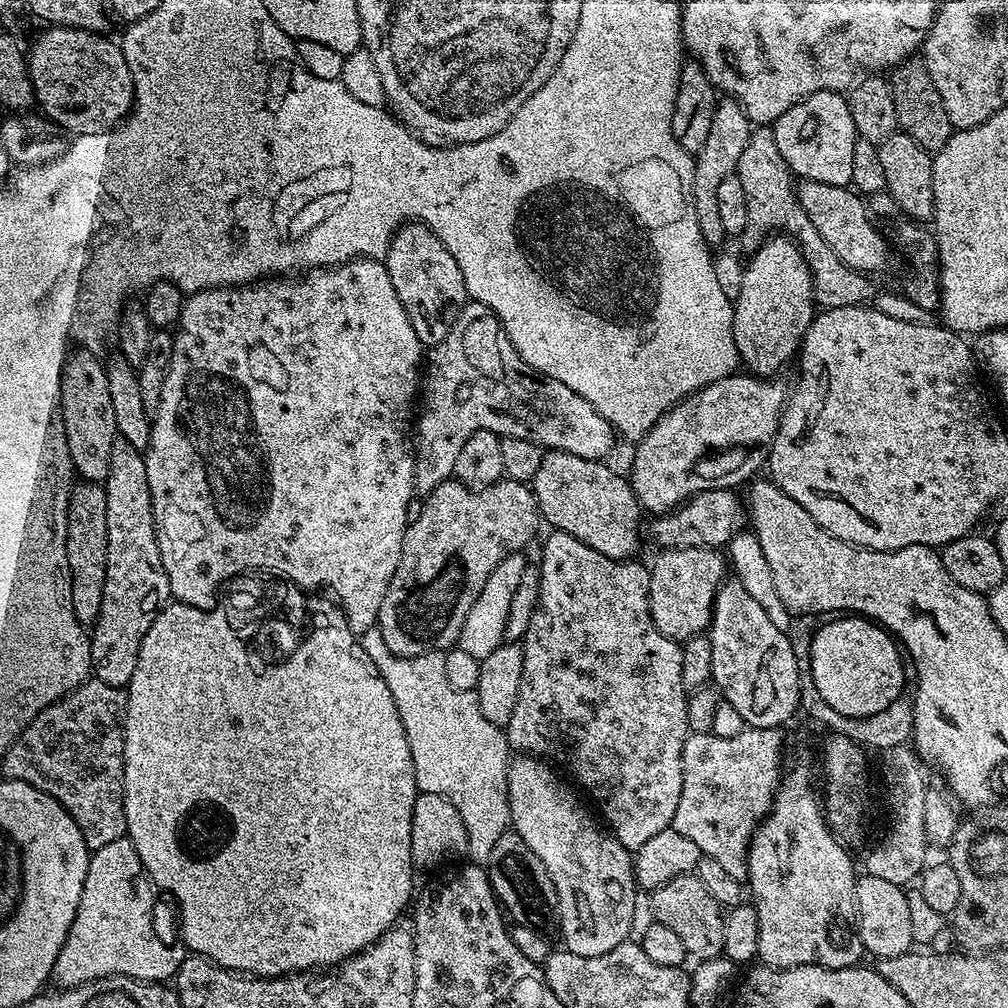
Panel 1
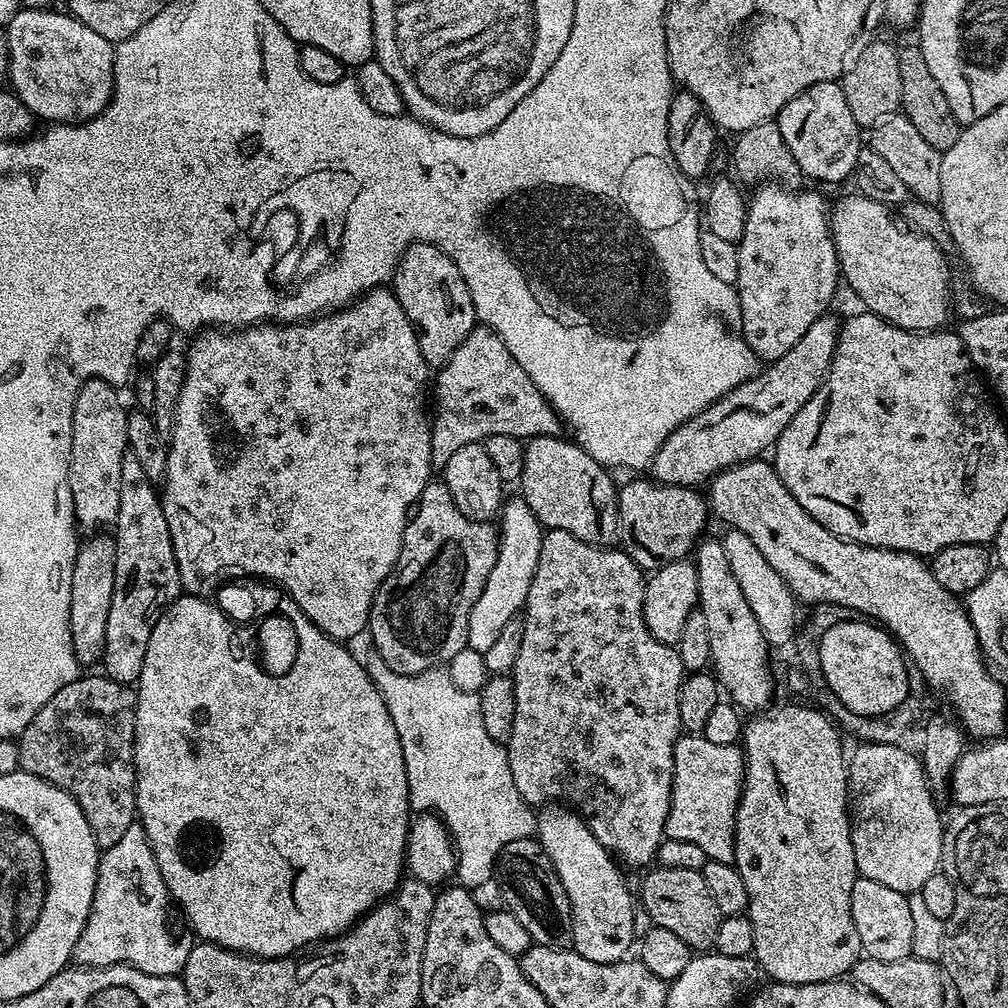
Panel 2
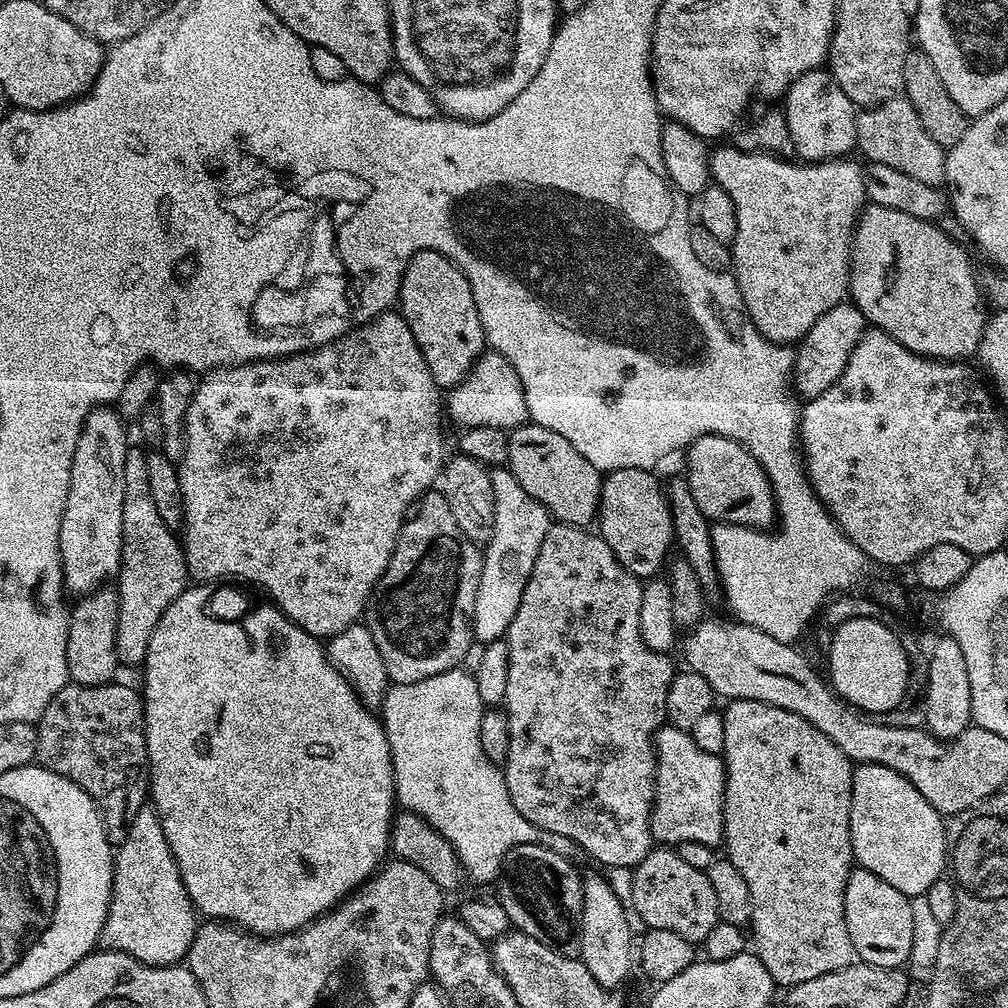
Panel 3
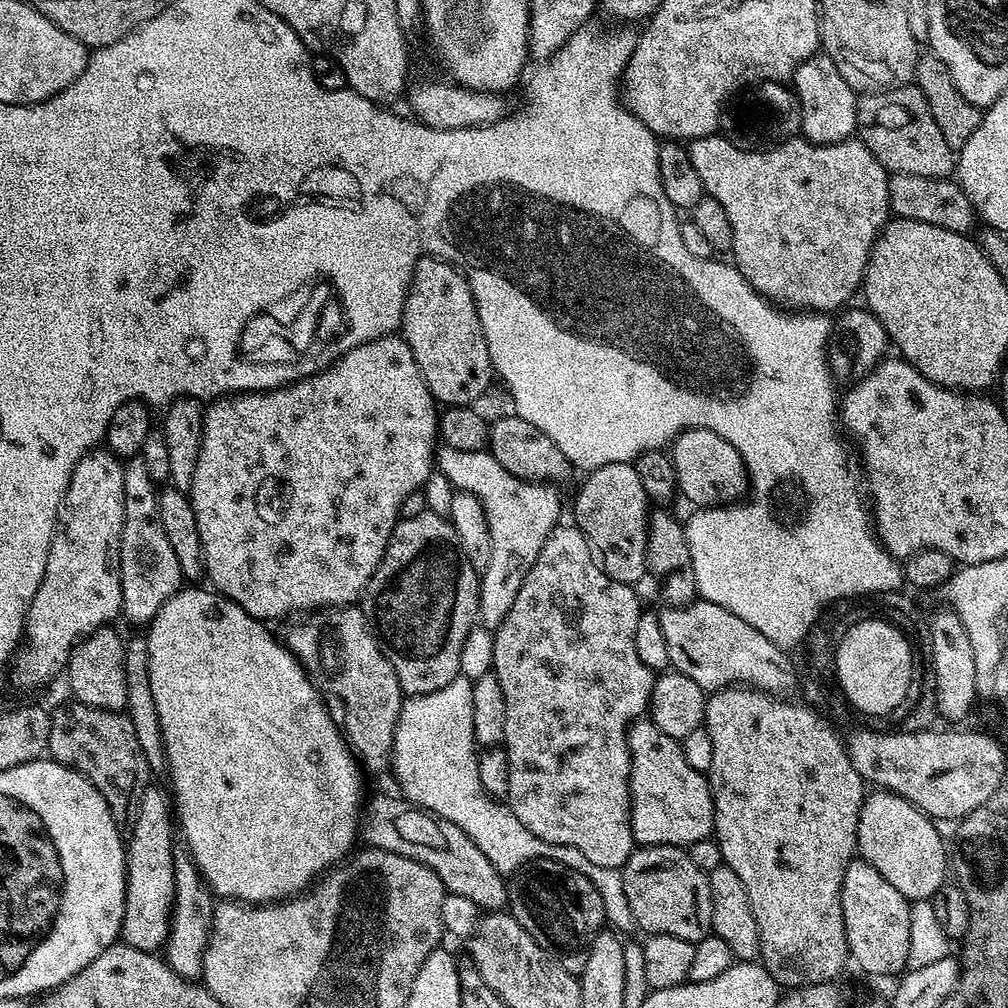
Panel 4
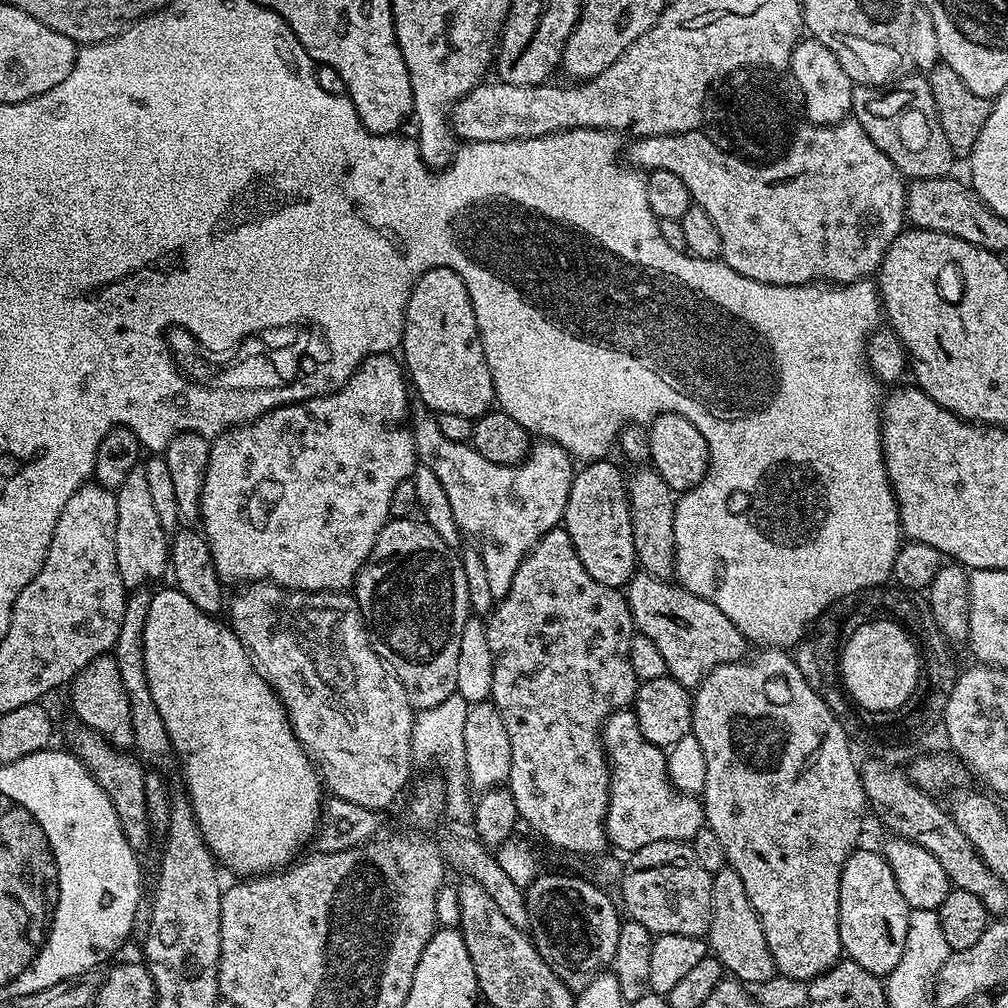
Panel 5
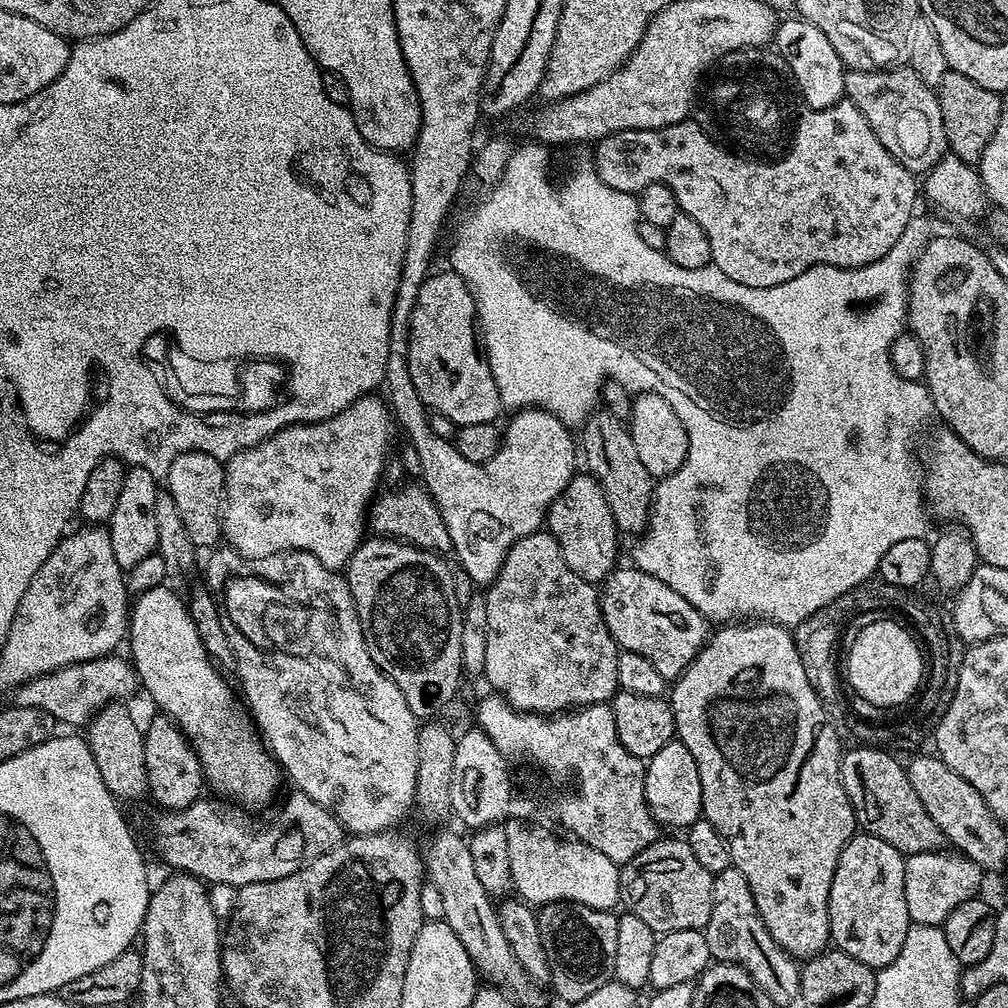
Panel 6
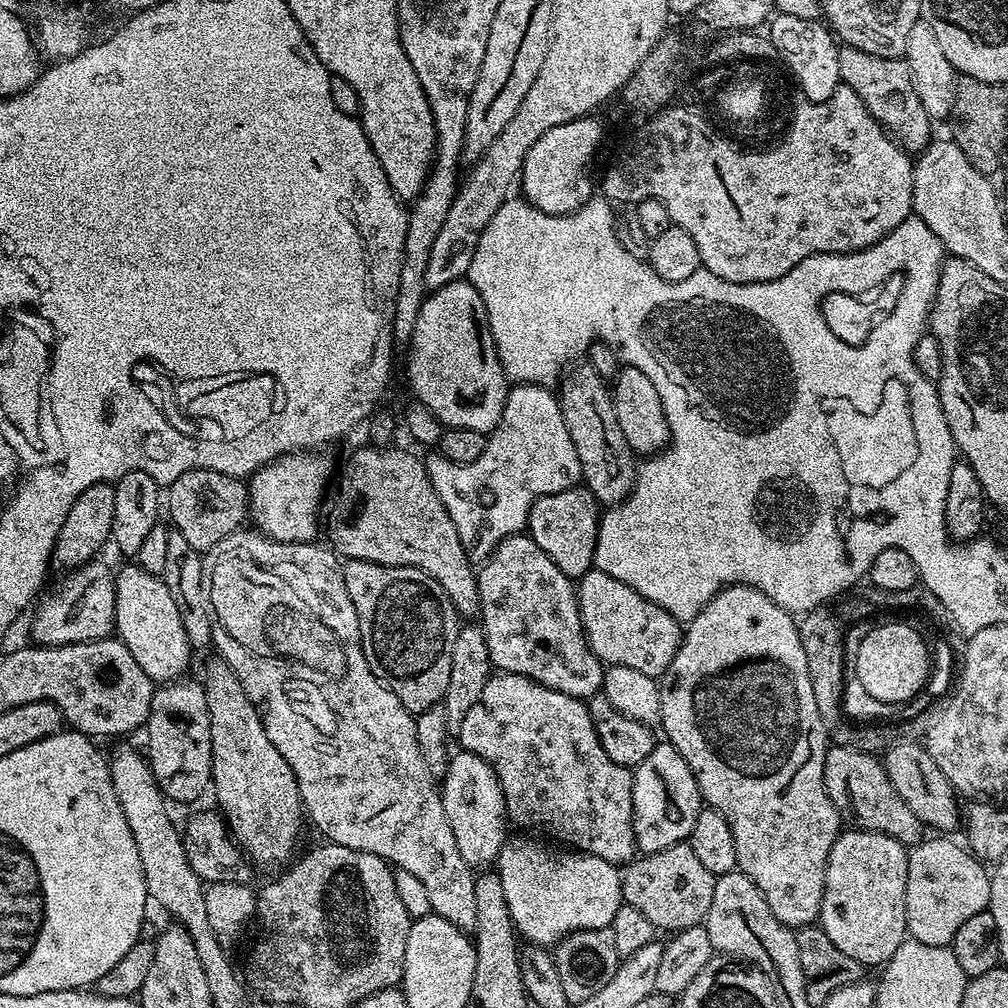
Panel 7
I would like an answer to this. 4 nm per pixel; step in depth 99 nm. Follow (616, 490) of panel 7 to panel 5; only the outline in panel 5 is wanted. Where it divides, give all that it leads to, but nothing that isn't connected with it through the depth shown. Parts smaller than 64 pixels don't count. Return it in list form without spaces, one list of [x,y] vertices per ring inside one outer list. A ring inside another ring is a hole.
[[[640,466],[633,476],[627,477],[630,522],[634,534],[636,563],[647,575],[671,581],[676,570],[676,547],[674,546],[674,514],[677,497],[670,486],[651,466]]]

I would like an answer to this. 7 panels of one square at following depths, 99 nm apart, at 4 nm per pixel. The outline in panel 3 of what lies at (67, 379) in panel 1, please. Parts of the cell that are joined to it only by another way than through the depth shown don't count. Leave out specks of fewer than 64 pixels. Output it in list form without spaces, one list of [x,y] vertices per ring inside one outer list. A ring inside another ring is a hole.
[[[112,406],[92,409],[78,434],[78,446],[74,446],[74,458],[70,466],[70,486],[66,494],[66,506],[62,514],[62,526],[58,530],[60,565],[64,586],[69,593],[87,594],[101,582],[117,575],[122,558],[122,502],[126,490],[126,454],[130,447],[126,422]]]

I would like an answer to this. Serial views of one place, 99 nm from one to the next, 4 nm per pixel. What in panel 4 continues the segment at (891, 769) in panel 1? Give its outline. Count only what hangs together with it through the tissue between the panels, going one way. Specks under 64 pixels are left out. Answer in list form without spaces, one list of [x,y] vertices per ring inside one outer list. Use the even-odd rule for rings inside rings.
[[[883,790],[873,793],[873,796],[872,793],[865,795],[858,818],[856,851],[859,859],[874,866],[874,870],[878,870],[878,874],[882,874],[882,878],[908,901],[931,900],[950,872],[950,856],[936,829],[939,827],[931,816],[918,810],[906,798]]]

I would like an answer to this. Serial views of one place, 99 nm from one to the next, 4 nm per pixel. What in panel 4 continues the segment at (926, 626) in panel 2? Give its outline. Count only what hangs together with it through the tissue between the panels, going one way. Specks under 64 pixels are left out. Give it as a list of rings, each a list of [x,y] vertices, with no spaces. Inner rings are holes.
[[[685,428],[670,445],[670,455],[676,487],[681,497],[685,496],[697,509],[718,508],[725,504],[737,503],[749,495],[750,481],[748,468],[742,462],[738,450],[718,438],[714,430]]]

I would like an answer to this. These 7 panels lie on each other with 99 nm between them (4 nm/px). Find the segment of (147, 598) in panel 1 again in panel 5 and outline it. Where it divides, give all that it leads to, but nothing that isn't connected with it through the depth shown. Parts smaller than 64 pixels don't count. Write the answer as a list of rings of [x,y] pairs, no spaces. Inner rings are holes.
[[[143,467],[130,470],[128,477],[122,481],[122,486],[115,489],[115,494],[118,506],[118,574],[128,590],[155,585],[155,580],[160,580],[163,576],[165,579],[170,568],[170,536],[164,531],[162,522],[158,522],[158,514],[154,510],[154,501],[150,498]]]

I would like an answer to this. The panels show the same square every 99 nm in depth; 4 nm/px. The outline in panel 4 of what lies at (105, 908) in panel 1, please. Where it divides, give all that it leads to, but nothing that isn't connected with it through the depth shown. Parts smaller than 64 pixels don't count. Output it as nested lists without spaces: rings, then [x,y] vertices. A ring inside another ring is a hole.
[[[155,786],[145,788],[131,828],[132,833],[126,836],[126,898],[120,936],[123,943],[138,950],[159,953],[167,944],[168,932],[172,929],[174,862],[178,852],[172,845],[174,808],[165,789],[163,792]]]

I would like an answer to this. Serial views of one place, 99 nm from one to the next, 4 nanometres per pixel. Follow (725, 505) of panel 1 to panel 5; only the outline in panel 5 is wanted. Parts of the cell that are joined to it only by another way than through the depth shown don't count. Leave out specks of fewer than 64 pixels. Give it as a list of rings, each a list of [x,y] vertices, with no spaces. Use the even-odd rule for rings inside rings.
[[[596,460],[573,475],[562,526],[570,534],[570,542],[574,544],[574,550],[578,554],[578,562],[586,566],[586,574],[590,574],[594,582],[623,589],[637,575],[626,476],[610,461]]]

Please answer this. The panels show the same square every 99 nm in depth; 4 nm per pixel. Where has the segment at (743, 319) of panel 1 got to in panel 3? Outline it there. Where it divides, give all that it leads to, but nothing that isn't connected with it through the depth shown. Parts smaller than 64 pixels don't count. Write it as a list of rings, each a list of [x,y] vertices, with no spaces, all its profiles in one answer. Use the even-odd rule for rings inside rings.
[[[735,146],[720,148],[711,153],[710,156],[710,176],[715,184],[722,186],[726,194],[730,194],[730,199],[734,201],[734,210],[738,214],[738,234],[734,242],[730,245],[732,253],[731,271],[736,278],[736,285],[742,294],[742,302],[746,306],[748,316],[754,322],[754,326],[769,340],[775,344],[785,346],[795,345],[803,340],[805,334],[822,318],[826,310],[834,306],[845,303],[849,295],[848,279],[852,269],[852,234],[856,226],[856,221],[861,212],[866,207],[866,197],[864,188],[865,169],[856,165],[852,158],[841,158],[838,160],[821,160],[819,162],[795,162],[788,158],[781,158],[775,154],[767,152],[744,152]]]

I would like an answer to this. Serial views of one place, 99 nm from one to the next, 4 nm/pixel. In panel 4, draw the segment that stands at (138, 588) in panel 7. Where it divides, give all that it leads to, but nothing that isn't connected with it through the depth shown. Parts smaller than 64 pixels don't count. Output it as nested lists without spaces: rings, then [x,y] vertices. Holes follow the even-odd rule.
[[[200,586],[181,587],[162,606],[162,610],[158,610],[158,614],[146,628],[150,650],[150,691],[154,693],[154,703],[158,705],[158,722],[162,722],[162,738],[168,759],[167,779],[172,780],[170,800],[174,805],[174,820],[178,825],[179,835],[180,832],[184,835],[184,844],[188,847],[187,855],[196,863],[200,877],[217,897],[239,900],[253,906],[290,900],[311,889],[315,881],[333,866],[339,865],[357,847],[356,836],[358,840],[362,832],[362,805],[366,800],[365,773],[341,725],[332,721],[332,716],[324,705],[325,697],[296,656],[277,637],[276,641],[264,629],[267,627],[255,620],[246,609],[239,608],[235,602],[215,590],[196,587]]]

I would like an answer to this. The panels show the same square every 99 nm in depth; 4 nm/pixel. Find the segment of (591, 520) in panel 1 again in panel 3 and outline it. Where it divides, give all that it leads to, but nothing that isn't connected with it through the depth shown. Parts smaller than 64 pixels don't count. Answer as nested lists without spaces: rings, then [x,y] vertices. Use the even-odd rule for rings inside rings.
[[[526,423],[518,428],[513,428],[508,432],[508,471],[518,478],[518,486],[530,494],[544,509],[548,511],[549,517],[553,521],[561,524],[569,524],[575,528],[588,528],[597,519],[600,511],[600,486],[602,483],[602,473],[597,465],[586,462],[562,434],[554,434],[554,430],[546,430],[546,426],[541,424]]]

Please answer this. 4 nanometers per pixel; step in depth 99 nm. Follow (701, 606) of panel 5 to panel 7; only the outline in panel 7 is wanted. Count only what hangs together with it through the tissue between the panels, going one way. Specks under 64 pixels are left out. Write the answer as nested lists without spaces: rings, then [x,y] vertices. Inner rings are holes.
[[[599,570],[587,572],[578,581],[580,617],[590,650],[605,665],[631,666],[642,674],[664,675],[682,639],[682,624],[662,606],[650,602],[618,578]]]

